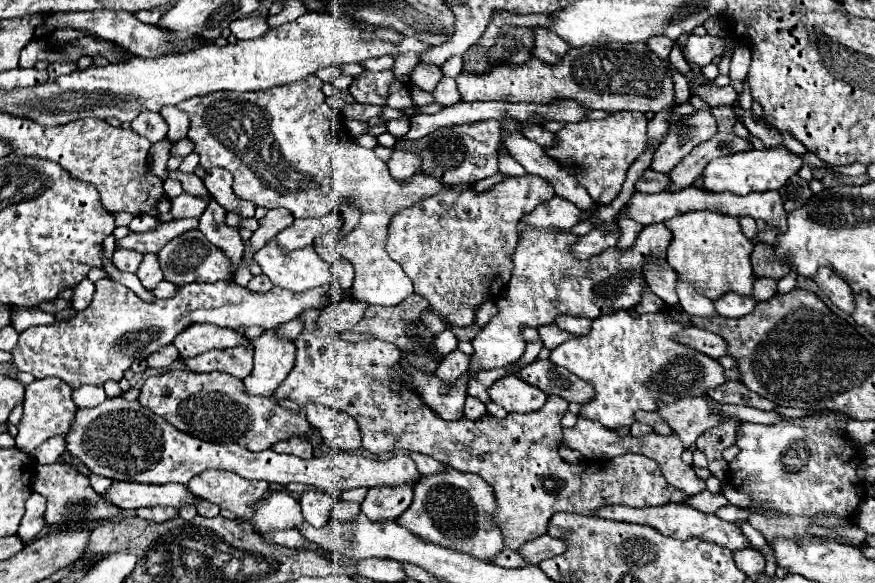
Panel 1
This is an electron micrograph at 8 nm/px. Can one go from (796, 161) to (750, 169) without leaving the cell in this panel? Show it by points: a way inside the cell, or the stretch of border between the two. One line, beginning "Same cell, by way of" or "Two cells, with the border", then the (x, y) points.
Same cell, by way of (769, 165)

